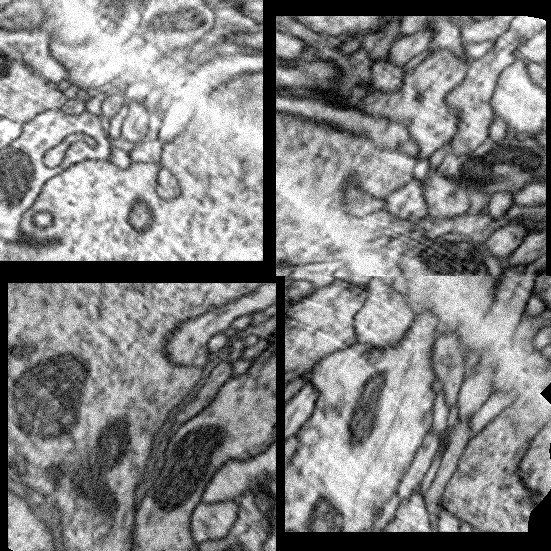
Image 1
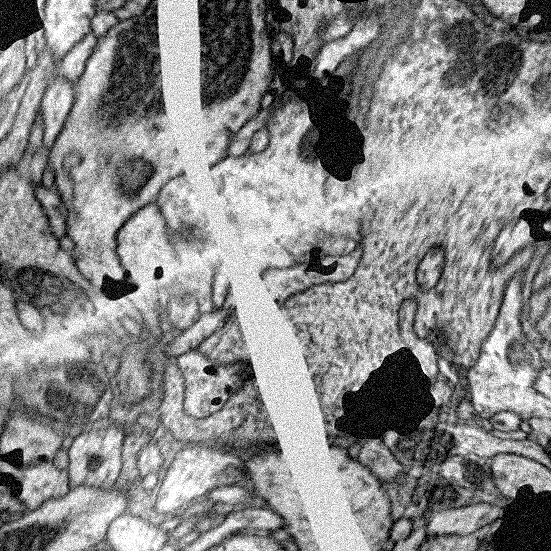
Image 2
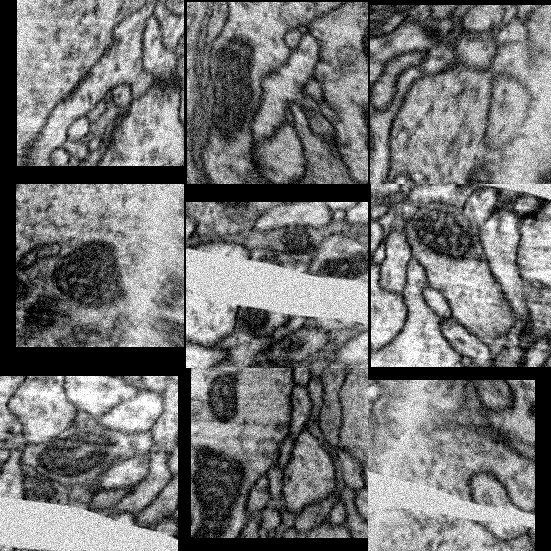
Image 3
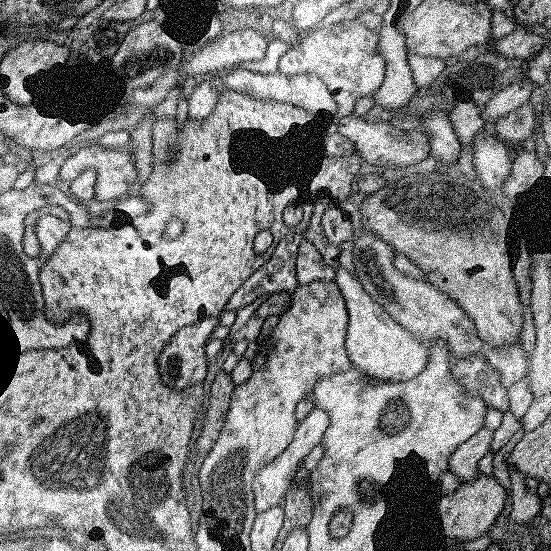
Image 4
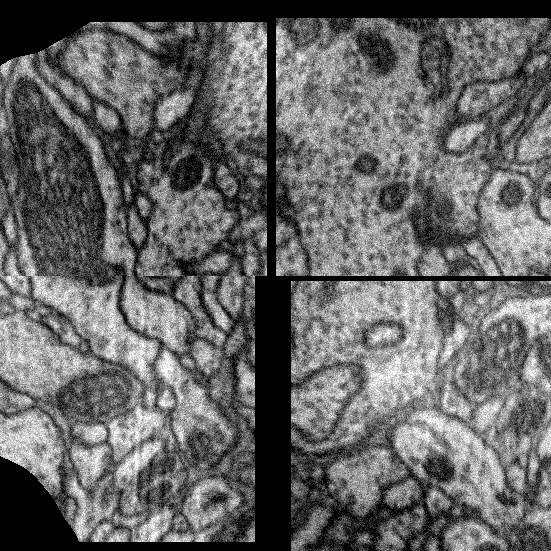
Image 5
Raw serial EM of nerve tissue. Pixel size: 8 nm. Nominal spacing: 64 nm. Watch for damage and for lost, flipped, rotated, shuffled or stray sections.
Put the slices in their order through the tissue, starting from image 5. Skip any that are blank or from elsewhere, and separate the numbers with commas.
5, 2, 3, 1, 4

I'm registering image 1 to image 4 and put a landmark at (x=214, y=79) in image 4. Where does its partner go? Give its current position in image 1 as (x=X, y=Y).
(x=243, y=57)

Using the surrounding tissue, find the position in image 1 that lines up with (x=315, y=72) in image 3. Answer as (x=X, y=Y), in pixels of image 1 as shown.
(x=298, y=431)

